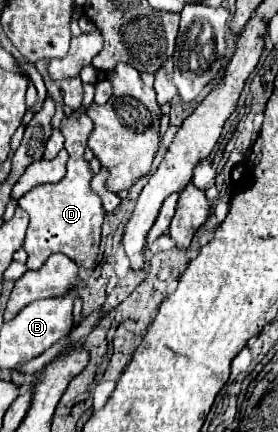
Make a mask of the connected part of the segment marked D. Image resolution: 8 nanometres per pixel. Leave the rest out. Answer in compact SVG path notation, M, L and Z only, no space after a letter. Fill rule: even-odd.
M84 84L84 102L80 110L74 110L70 116L64 118L64 138L66 138L66 176L56 184L42 184L30 190L26 196L20 198L20 206L28 212L30 224L24 240L24 250L28 254L28 270L38 270L46 258L54 252L62 252L72 258L80 268L92 268L98 258L98 244L100 244L100 226L104 220L104 208L100 198L90 190L90 164L84 160L86 142L94 128L92 120L82 114L86 106L94 100L94 86Z

